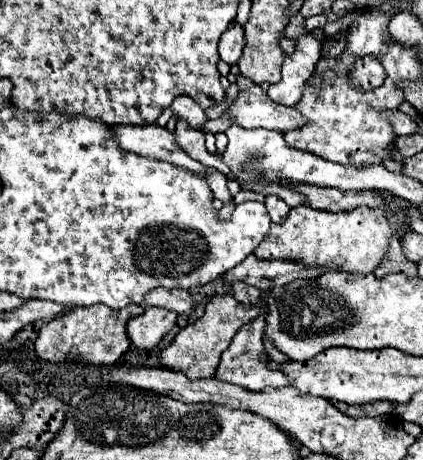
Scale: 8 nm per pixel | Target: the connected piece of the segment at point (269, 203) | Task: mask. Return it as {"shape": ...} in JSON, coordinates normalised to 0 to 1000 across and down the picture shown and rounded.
{"shape":[[[631,424],[626,450],[631,450],[636,472],[641,472],[645,485],[669,485],[674,472],[678,472],[678,463],[683,463],[678,441],[669,441],[669,433],[660,433],[655,424]]]}

